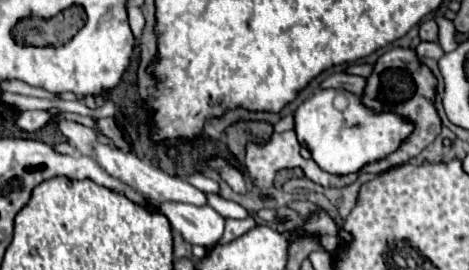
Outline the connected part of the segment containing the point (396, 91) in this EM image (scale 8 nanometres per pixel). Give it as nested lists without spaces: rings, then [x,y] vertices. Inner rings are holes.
[[[392,48],[378,58],[372,74],[366,78],[364,94],[360,96],[360,100],[366,108],[370,108],[374,112],[394,112],[394,114],[402,116],[406,122],[414,124],[414,130],[412,130],[410,138],[406,138],[406,142],[402,142],[402,146],[398,146],[398,150],[394,154],[388,154],[386,158],[382,158],[378,162],[366,164],[360,172],[380,174],[400,162],[410,160],[412,156],[418,156],[428,144],[432,144],[436,140],[436,136],[440,134],[440,128],[442,128],[442,120],[434,106],[436,86],[438,84],[436,84],[434,74],[430,72],[428,66],[420,64],[420,60],[412,48]]]

